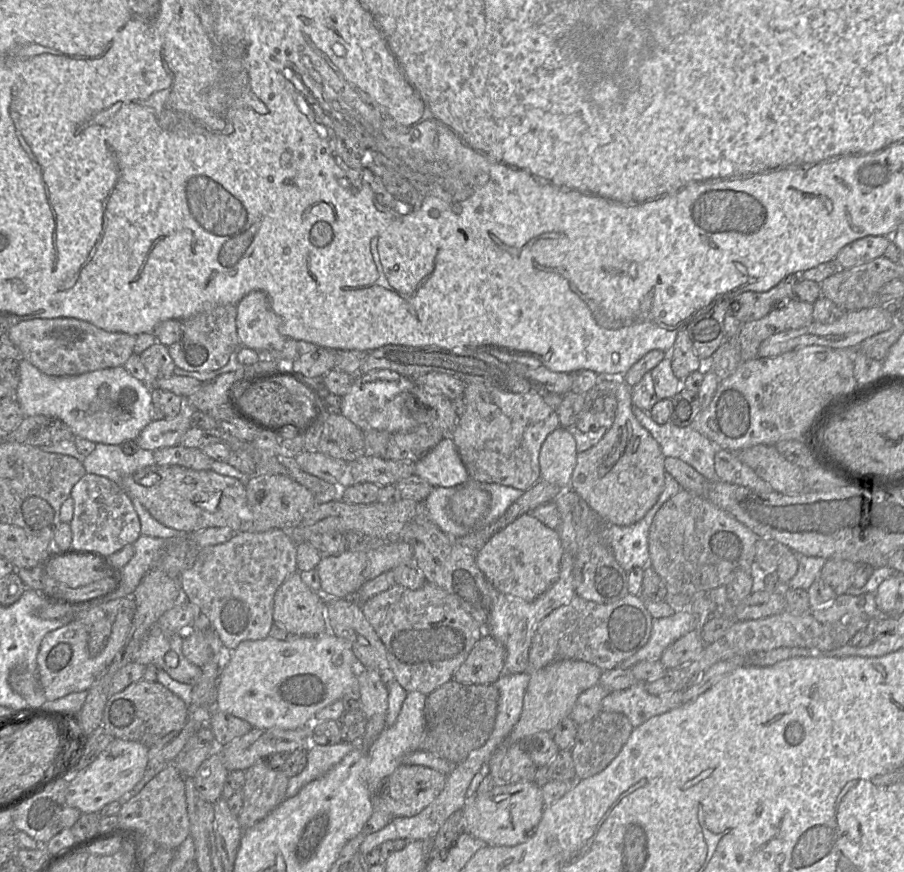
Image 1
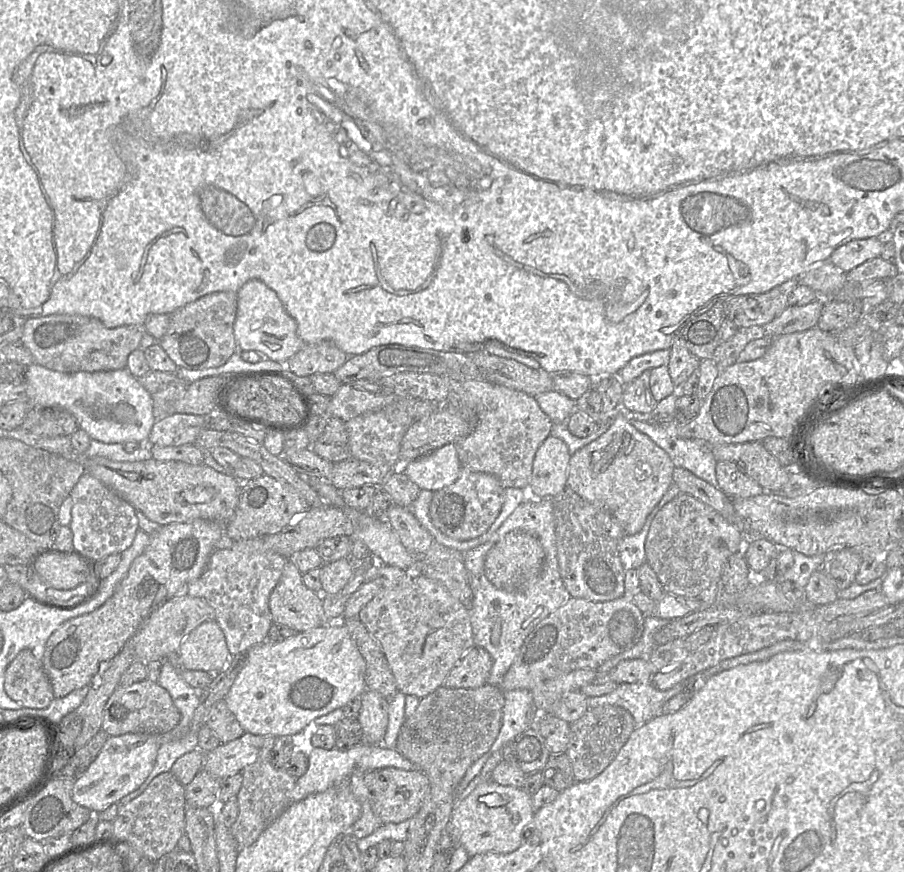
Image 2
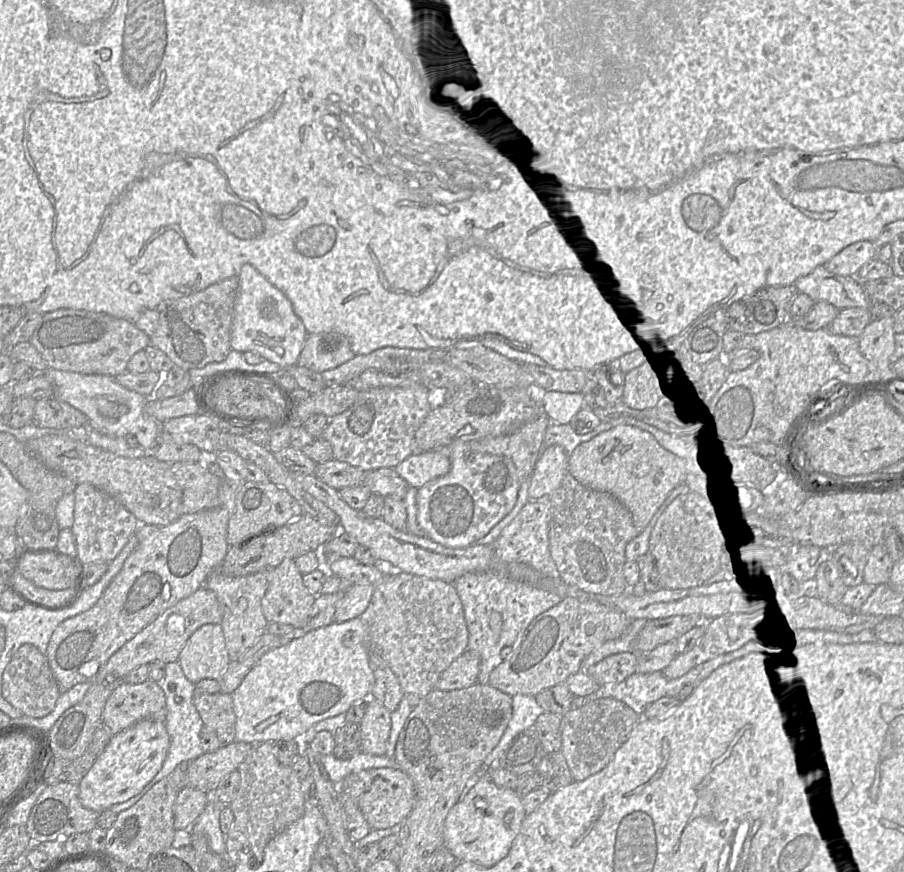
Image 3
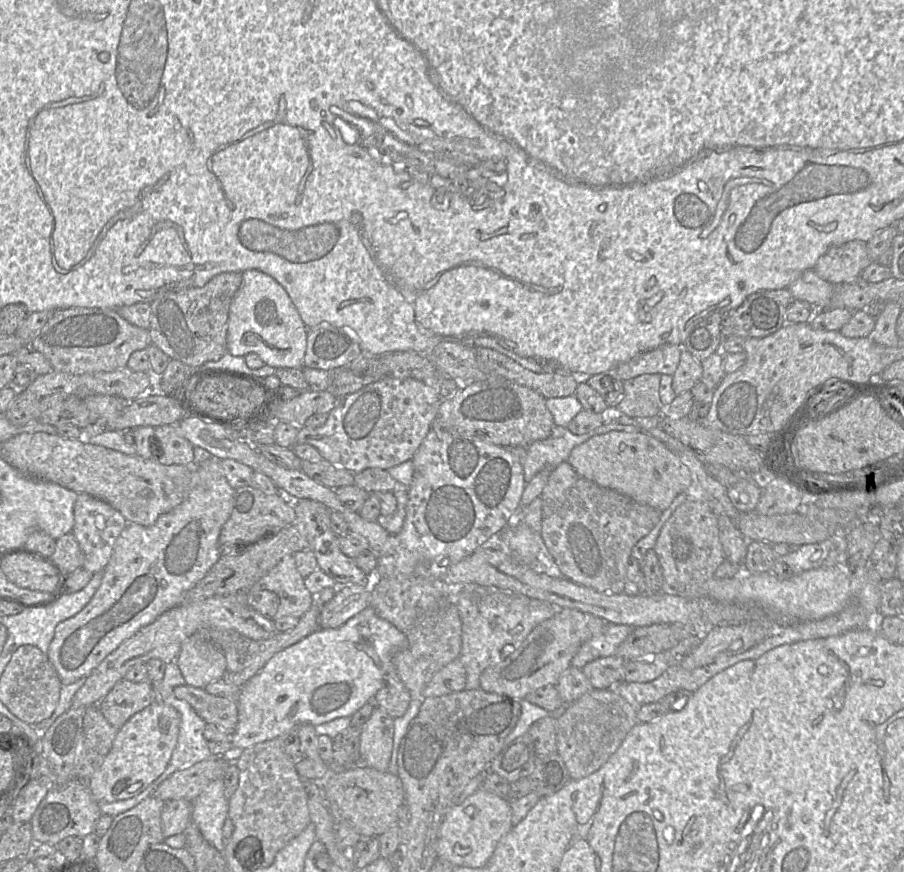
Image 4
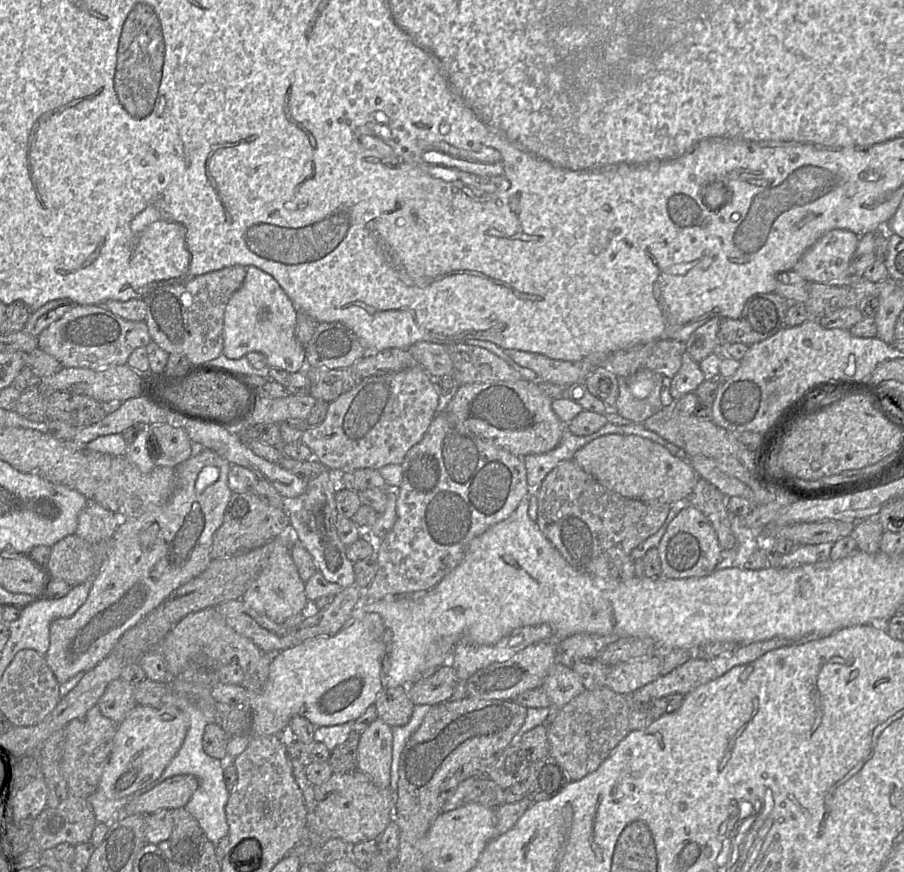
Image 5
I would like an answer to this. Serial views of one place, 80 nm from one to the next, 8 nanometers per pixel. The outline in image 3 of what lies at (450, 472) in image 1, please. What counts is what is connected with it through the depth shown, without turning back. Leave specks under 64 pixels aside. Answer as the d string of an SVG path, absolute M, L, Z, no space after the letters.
M441 451L412 454L394 468L410 486L417 489L447 474L450 469L451 461Z

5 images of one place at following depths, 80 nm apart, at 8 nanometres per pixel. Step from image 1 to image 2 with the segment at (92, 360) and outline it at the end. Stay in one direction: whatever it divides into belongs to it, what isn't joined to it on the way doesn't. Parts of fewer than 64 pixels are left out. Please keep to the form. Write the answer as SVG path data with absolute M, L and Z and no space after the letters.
M56 314L24 320L20 341L31 352L34 364L63 373L98 372L124 369L130 353L139 349L143 333L142 327L107 328L96 318Z

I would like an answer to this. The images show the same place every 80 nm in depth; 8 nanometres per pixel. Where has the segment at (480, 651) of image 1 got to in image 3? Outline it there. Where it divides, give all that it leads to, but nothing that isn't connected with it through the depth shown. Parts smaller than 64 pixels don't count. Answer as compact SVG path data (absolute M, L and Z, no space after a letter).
M466 650L456 658L440 675L435 689L455 690L468 688L478 681L480 657Z

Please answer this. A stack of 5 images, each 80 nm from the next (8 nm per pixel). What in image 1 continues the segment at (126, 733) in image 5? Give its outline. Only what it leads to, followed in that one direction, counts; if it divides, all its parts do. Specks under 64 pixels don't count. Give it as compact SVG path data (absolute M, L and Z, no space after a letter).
M114 738L98 757L69 778L66 803L82 813L99 812L109 802L118 800L142 778L148 765L148 747L136 741Z

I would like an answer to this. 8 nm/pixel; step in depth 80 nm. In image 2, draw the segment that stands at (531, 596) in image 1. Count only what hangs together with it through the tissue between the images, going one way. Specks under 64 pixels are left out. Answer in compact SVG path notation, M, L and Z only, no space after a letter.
M512 531L488 551L485 558L485 573L497 588L514 591L540 573L544 558L544 550L536 537L526 532Z

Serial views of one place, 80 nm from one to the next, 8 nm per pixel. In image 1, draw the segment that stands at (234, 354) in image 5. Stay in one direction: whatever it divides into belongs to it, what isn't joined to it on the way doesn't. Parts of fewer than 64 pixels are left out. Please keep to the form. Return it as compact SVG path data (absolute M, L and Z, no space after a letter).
M254 290L237 304L236 326L242 347L263 355L279 352L287 338L279 332L282 319L272 310L267 294Z

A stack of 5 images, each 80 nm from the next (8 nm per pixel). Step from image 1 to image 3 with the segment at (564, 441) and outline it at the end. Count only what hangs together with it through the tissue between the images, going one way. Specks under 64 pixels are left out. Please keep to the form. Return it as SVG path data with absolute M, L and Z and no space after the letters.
M558 445L544 448L528 480L529 500L542 500L554 492L568 473L568 456Z

